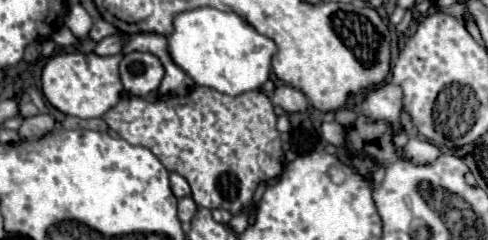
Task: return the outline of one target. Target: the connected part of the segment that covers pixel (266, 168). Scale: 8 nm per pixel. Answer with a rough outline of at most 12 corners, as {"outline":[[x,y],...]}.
{"outline":[[260,90],[124,96],[102,118],[184,176],[194,202],[250,210],[284,170]]}

